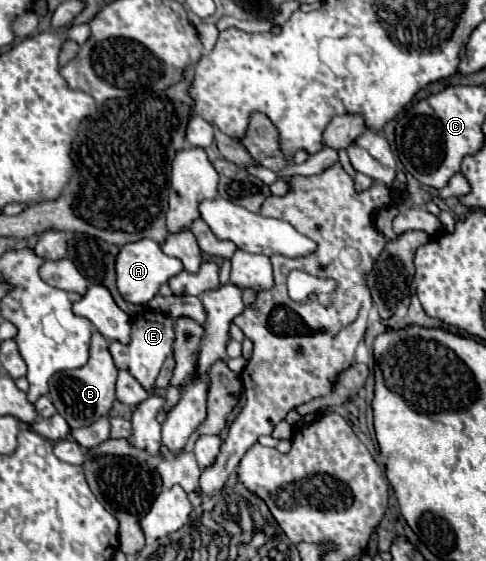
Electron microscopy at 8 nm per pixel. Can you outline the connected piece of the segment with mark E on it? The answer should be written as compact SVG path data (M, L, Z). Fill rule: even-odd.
M146 312L144 316L136 318L132 322L132 342L122 346L120 342L110 342L110 354L114 358L114 364L118 370L128 370L144 390L152 388L156 382L156 376L164 364L164 360L174 350L174 318L162 314L162 312Z

